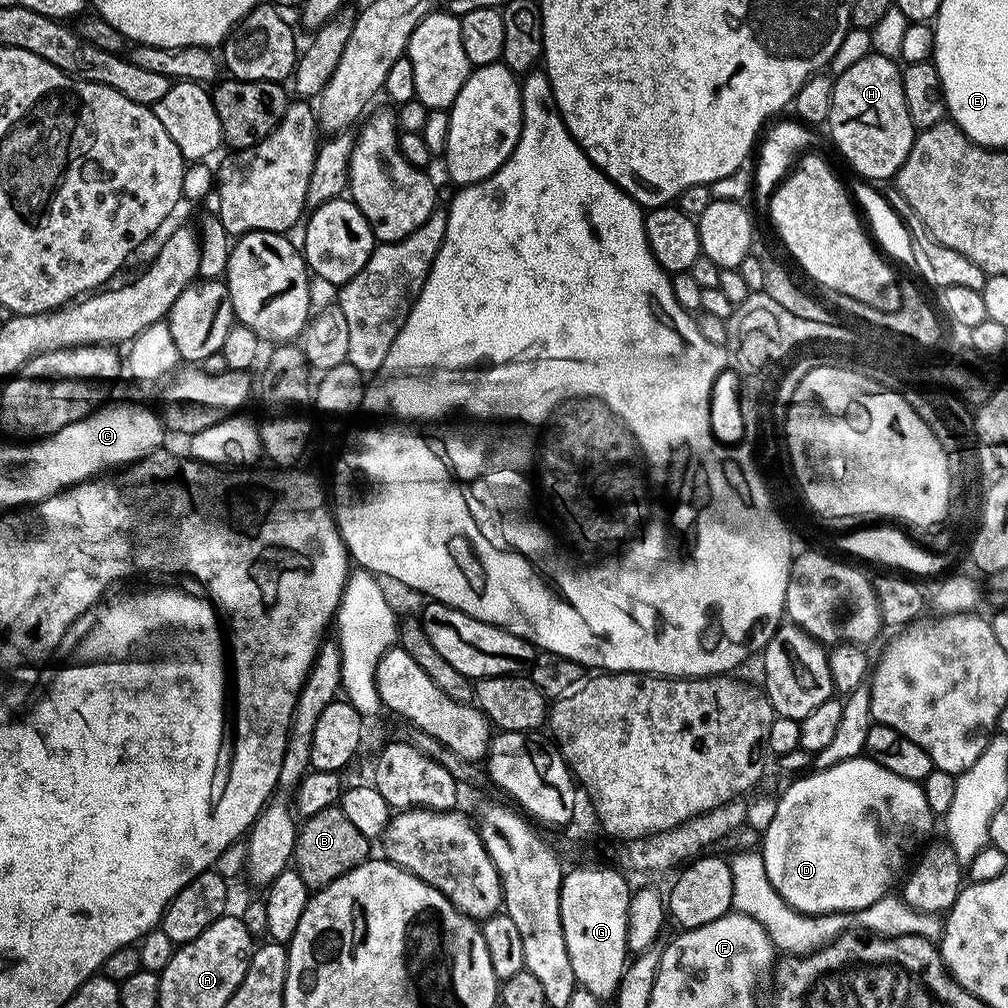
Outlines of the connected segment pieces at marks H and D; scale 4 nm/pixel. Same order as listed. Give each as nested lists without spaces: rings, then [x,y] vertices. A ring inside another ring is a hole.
[[[877,54],[862,58],[862,62],[850,66],[841,76],[835,77],[832,86],[832,105],[826,125],[832,131],[836,148],[848,159],[848,164],[857,172],[858,177],[868,182],[876,180],[891,181],[896,172],[906,162],[910,146],[916,141],[917,128],[913,126],[910,110],[906,110],[906,94],[902,94],[902,68],[895,59]]]
[[[859,756],[838,762],[829,769],[812,770],[809,776],[798,777],[776,800],[773,821],[762,832],[765,873],[785,903],[807,916],[861,911],[889,895],[896,875],[905,871],[904,852],[900,849],[896,828],[904,832],[912,827],[928,828],[932,820],[934,814],[928,808],[923,787],[917,781],[886,770],[877,760]],[[863,820],[868,820],[872,827],[869,832],[860,828]],[[880,823],[883,826],[882,836],[876,829]]]

